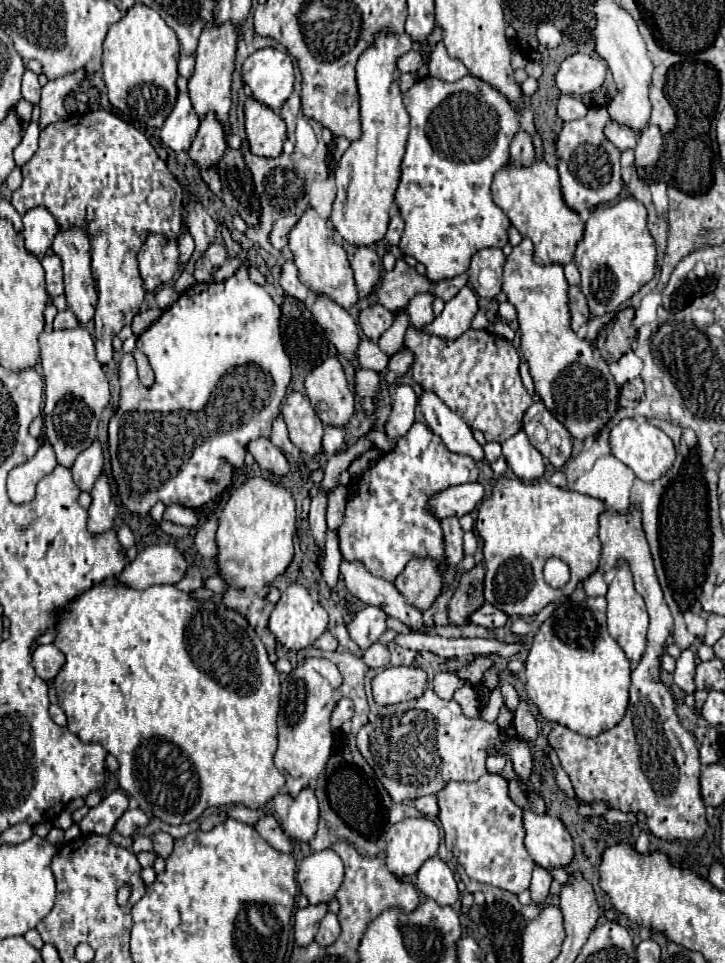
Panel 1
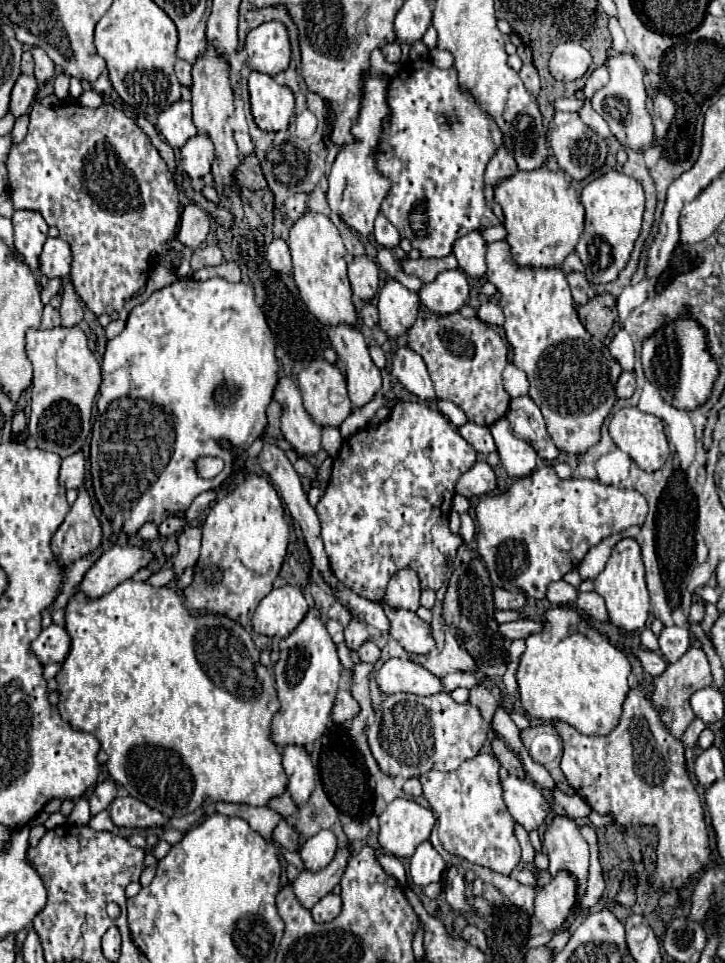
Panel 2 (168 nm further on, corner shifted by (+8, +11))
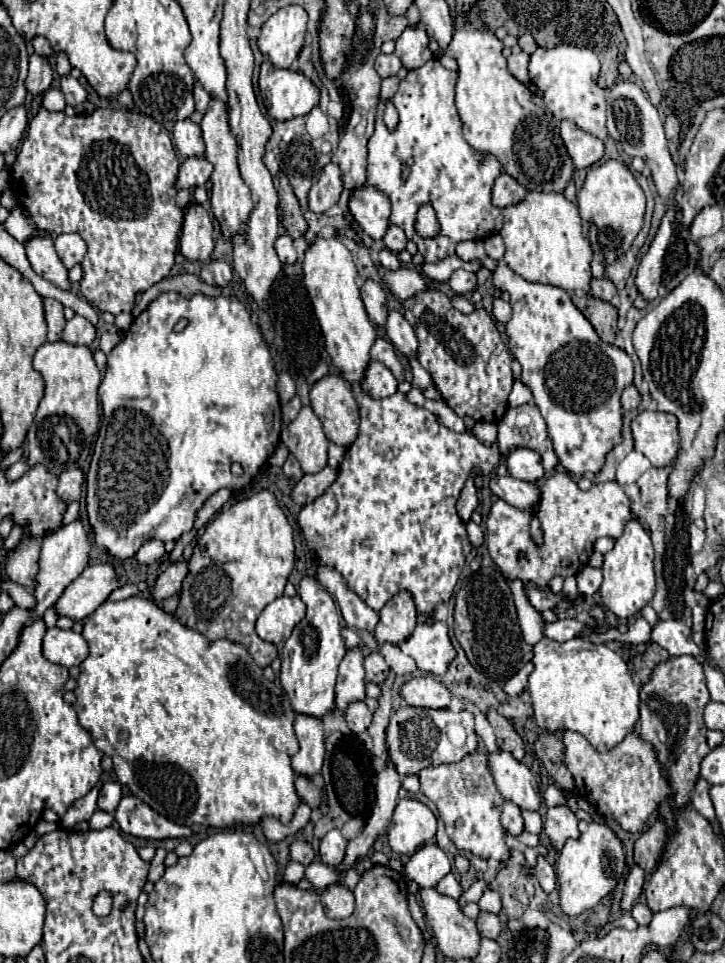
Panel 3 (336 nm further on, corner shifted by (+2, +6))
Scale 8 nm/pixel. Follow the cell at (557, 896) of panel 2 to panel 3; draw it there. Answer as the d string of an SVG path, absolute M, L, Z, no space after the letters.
M580 822L580 838L568 840L556 860L556 878L560 890L560 908L566 916L578 916L594 908L608 892L612 892L626 872L622 842L606 826L606 822Z

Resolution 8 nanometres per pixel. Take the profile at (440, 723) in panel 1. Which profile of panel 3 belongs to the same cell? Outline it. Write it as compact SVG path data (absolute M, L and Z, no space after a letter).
M400 706L386 728L386 746L390 762L396 772L404 778L410 774L418 774L424 768L440 766L440 764L456 764L464 760L468 754L476 752L478 736L474 730L474 716L466 710L452 712L450 708L416 708L416 706Z

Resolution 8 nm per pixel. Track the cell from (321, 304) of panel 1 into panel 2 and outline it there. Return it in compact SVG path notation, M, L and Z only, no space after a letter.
M338 325L328 327L328 335L336 349L338 359L344 363L352 407L358 409L364 403L368 403L382 387L380 369L374 365L368 353L368 345L360 331L348 325Z

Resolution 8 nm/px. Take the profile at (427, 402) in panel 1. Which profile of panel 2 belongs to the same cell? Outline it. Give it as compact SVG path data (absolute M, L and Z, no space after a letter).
M398 345L392 361L390 373L420 401L434 401L436 393L432 387L432 379L426 371L426 365L418 353L414 353L408 345Z

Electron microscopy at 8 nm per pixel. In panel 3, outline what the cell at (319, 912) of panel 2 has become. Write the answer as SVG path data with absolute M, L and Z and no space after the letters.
M330 884L320 892L322 906L328 918L348 918L354 912L354 896L344 884Z

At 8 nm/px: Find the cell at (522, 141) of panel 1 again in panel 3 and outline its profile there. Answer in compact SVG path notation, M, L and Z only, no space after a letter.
M502 172L492 186L492 204L496 208L506 208L512 202L520 202L520 198L524 198L524 194L526 194L526 188L520 186L516 182L516 178Z

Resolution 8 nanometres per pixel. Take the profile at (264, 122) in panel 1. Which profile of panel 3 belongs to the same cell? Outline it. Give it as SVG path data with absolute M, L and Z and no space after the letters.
M268 60L262 62L258 88L264 98L268 118L278 122L306 116L320 98L316 86L306 76L274 68Z

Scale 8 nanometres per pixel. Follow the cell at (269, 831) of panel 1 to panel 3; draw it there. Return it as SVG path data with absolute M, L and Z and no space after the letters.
M294 840L294 842L290 844L290 856L292 856L292 860L308 866L308 864L314 860L314 850L310 848L308 842L304 842L304 840Z

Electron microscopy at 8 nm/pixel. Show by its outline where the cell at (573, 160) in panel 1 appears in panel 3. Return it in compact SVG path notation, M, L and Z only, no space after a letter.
M562 120L560 136L578 170L584 170L584 168L596 164L604 156L604 142L598 140L596 136L580 130L572 120Z

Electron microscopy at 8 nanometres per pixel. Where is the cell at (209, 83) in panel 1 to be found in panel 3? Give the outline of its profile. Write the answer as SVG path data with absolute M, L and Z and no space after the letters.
M216 96L210 98L208 110L200 122L202 136L206 142L206 158L214 164L212 172L212 194L210 194L210 204L214 216L220 220L222 234L226 238L232 238L236 232L246 230L246 218L252 210L252 200L250 200L250 190L244 184L240 170L238 170L238 150L236 150L236 136L232 134L230 122L228 122L228 104Z

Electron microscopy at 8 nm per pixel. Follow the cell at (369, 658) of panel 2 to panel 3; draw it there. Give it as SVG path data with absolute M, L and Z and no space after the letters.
M372 652L372 654L366 656L364 668L366 668L366 680L368 680L368 682L374 682L374 684L384 682L384 678L386 678L388 672L390 672L388 664L384 662L384 658L382 658L378 652Z

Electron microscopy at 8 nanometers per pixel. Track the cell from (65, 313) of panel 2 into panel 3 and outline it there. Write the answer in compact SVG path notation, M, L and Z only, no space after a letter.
M74 316L66 322L64 326L64 334L62 334L62 340L64 342L72 342L72 344L90 344L92 340L96 338L96 330L94 326L82 318L82 316Z

